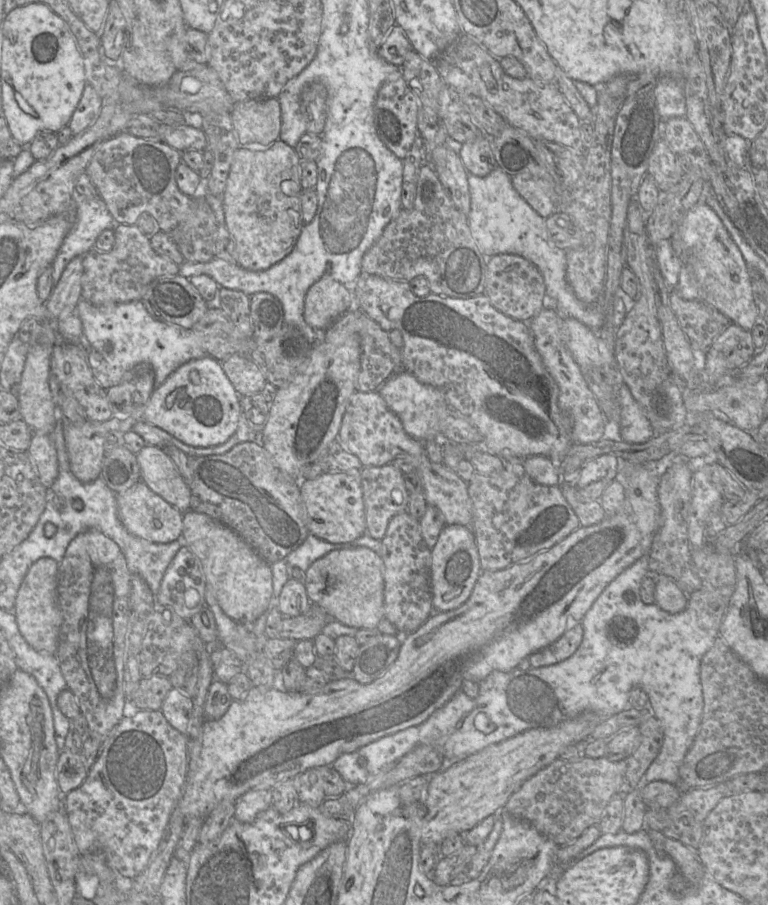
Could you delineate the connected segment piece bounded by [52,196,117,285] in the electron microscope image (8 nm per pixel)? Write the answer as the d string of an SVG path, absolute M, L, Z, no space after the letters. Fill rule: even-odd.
M75 197L74 222L65 236L52 264L54 285L58 283L65 267L75 257L85 255L95 247L99 234L105 229L114 229L117 223L104 200Z

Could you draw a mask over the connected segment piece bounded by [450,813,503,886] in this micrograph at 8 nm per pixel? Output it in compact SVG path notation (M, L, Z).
M495 813L463 834L465 844L477 846L478 850L473 856L467 871L460 873L450 885L462 885L480 875L492 855L502 828L502 820L498 813Z

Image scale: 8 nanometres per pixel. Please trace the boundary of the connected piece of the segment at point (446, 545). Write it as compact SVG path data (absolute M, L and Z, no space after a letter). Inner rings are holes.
M458 524L445 525L431 549L430 584L434 612L459 608L470 597L481 573L476 540L472 528Z

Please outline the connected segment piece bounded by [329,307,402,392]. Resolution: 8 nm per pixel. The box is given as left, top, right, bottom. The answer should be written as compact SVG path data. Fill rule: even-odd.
M352 308L341 315L329 327L333 329L349 330L357 333L360 339L360 370L356 381L356 391L372 392L379 388L394 374L398 368L402 368L401 349L393 345L389 333L361 309Z

